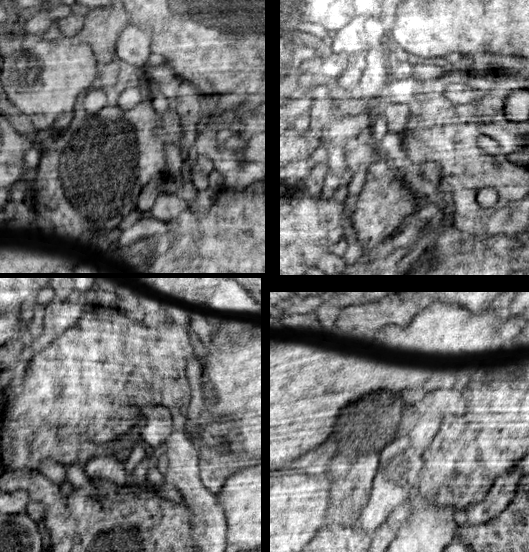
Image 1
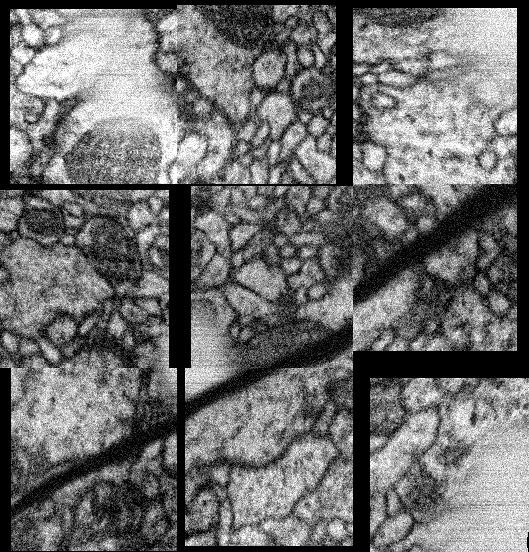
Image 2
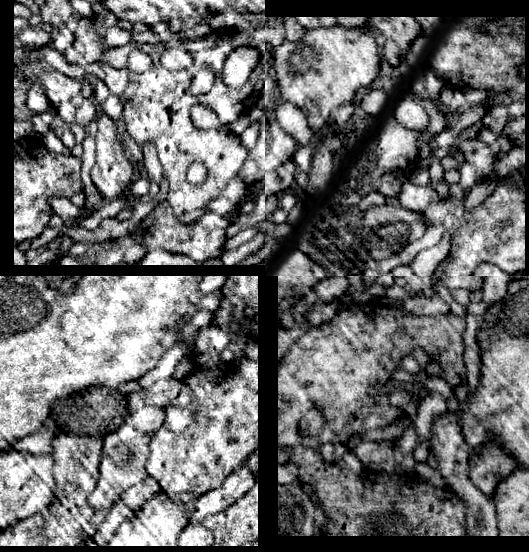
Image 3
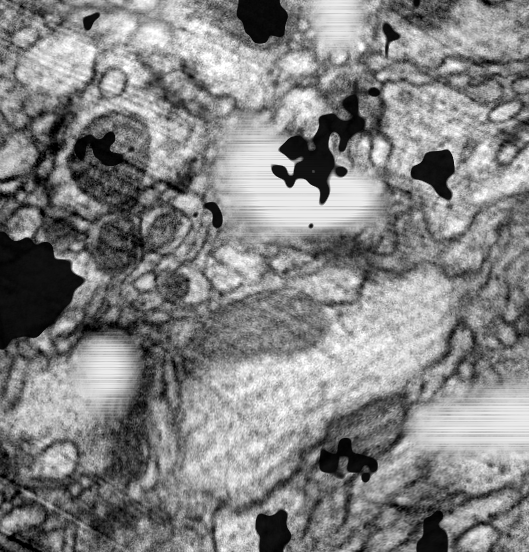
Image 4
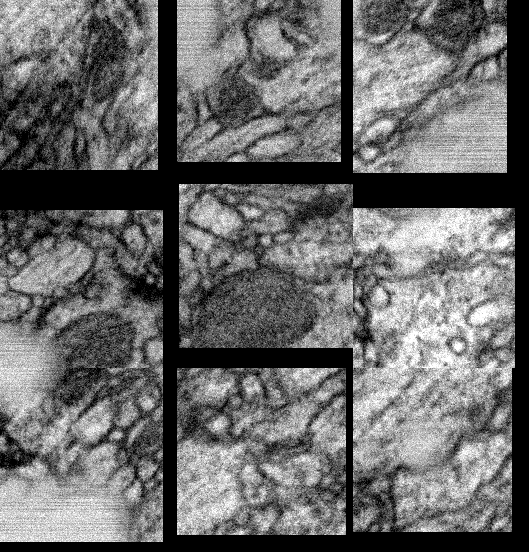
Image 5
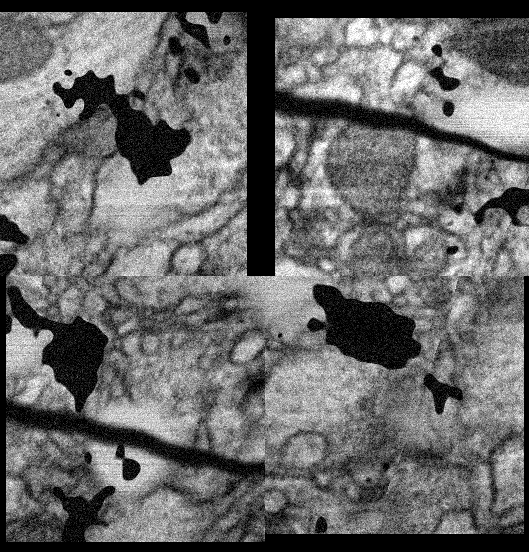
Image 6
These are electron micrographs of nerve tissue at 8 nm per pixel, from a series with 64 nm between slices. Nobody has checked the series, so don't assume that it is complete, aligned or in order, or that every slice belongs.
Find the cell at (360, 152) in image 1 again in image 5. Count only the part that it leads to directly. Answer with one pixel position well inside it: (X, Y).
(146, 469)

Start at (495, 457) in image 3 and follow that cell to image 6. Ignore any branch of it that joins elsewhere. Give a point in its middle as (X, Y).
(480, 444)

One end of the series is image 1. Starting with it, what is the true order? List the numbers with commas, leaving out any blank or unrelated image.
1, 3, 6, 4, 2, 5

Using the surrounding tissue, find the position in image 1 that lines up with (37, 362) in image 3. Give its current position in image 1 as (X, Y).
(332, 361)

